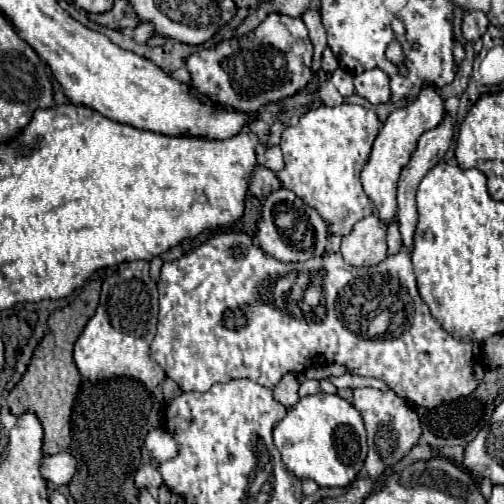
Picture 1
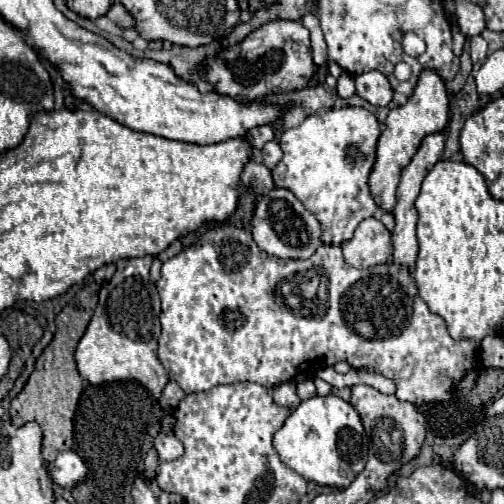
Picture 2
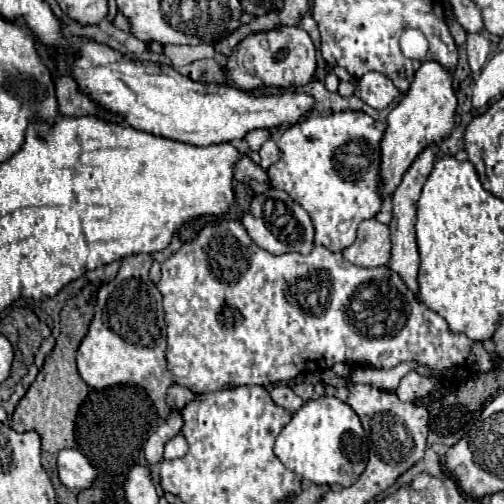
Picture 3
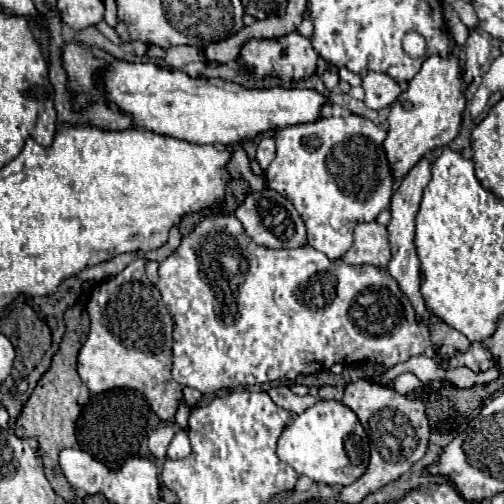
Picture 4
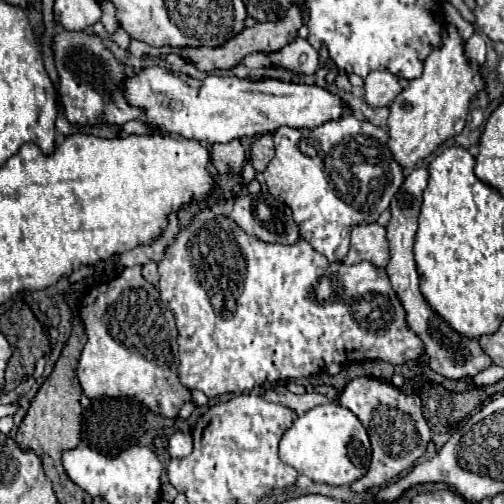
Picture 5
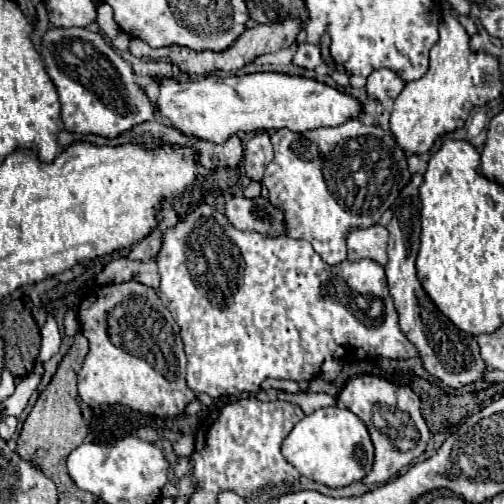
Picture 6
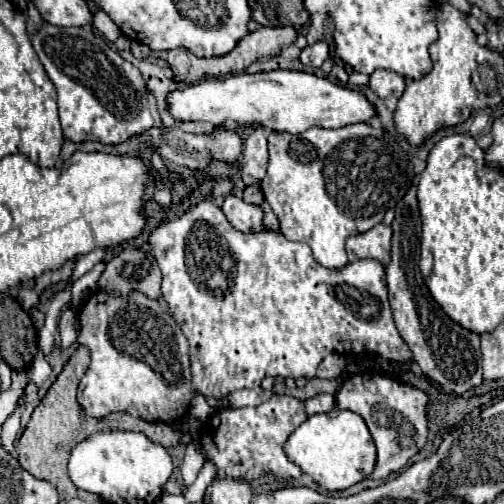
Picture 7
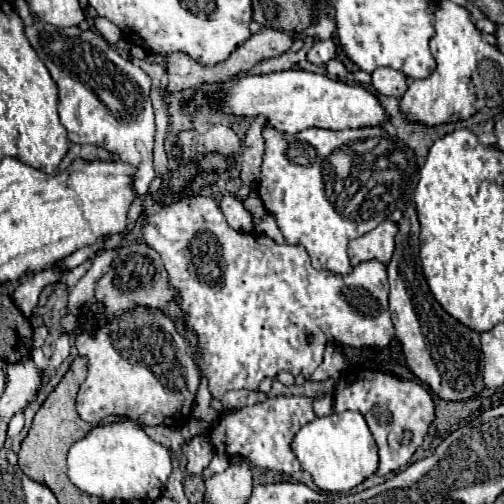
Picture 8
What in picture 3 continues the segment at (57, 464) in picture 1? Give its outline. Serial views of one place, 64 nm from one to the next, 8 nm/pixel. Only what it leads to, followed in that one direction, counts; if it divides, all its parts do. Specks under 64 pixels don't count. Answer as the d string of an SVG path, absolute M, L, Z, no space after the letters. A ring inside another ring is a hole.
M76 448L62 450L58 454L58 478L70 490L84 490L96 478L96 468Z

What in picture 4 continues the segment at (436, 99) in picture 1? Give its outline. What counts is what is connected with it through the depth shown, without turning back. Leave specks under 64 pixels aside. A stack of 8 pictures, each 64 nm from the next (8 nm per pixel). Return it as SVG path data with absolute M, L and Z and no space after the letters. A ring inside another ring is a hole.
M456 56L426 58L420 72L408 82L408 88L392 104L388 116L388 136L384 140L384 150L396 184L402 182L408 170L426 152L430 152L436 146L446 146L456 138L464 106L466 100L462 96L462 76L458 58Z

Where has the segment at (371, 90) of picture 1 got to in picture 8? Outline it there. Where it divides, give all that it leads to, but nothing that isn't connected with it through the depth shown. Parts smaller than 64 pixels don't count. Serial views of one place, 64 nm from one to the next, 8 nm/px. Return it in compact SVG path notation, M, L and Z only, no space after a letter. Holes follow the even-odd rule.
M392 68L374 70L372 72L372 86L378 90L378 94L394 96L394 98L400 98L408 88L406 76L402 72L392 70Z

